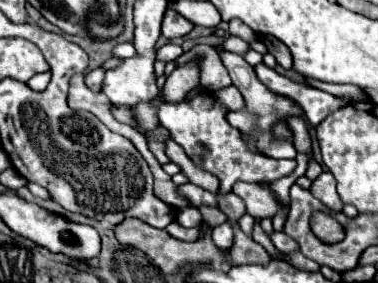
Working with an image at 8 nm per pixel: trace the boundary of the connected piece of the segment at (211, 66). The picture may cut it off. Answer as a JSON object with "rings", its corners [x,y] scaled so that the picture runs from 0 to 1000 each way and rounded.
{"rings":[[[521,159],[521,166],[511,166],[511,180],[484,187],[468,208],[468,230],[484,230],[489,216],[505,216],[516,201],[526,201],[526,216],[532,216],[532,300],[542,314],[574,322],[574,314],[611,300],[611,272],[601,258],[590,216],[579,208],[579,187],[553,159]]]}

